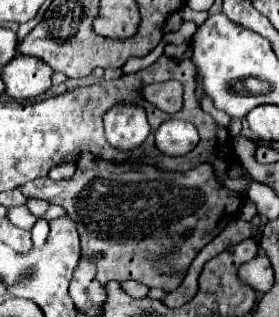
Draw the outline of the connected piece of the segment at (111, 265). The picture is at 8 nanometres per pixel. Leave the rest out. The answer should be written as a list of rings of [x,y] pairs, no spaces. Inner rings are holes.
[[[92,152],[80,154],[76,174],[70,180],[54,182],[50,178],[40,178],[40,180],[24,184],[24,194],[48,200],[50,204],[60,204],[62,208],[66,208],[68,216],[78,226],[82,254],[102,256],[98,262],[98,274],[96,274],[96,278],[100,278],[100,284],[106,284],[110,280],[118,280],[118,282],[138,280],[150,288],[162,288],[166,292],[172,292],[182,284],[194,256],[210,240],[214,240],[234,216],[238,216],[238,208],[240,208],[240,200],[228,188],[218,184],[210,164],[198,164],[188,172],[164,172],[148,164],[144,168],[142,164],[128,166],[128,162],[110,164],[94,156]],[[156,254],[164,254],[164,260],[168,260],[172,272],[166,274],[158,268]]]

